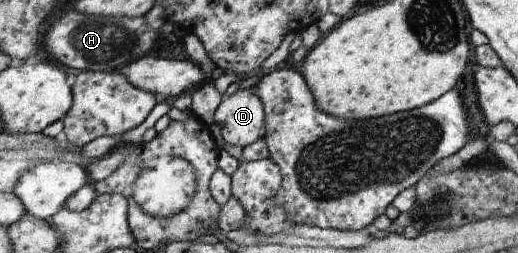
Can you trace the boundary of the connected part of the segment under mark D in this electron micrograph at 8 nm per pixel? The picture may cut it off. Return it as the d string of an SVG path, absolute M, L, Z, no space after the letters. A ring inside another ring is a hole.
M238 89L222 100L214 114L225 143L236 144L244 149L264 136L266 131L264 100L253 89Z

